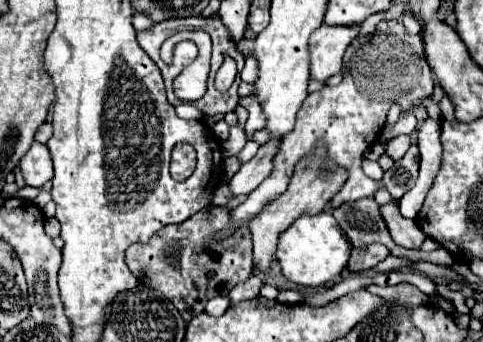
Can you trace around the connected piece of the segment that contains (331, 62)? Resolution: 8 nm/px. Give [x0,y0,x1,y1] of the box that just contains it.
[311,24,361,82]

